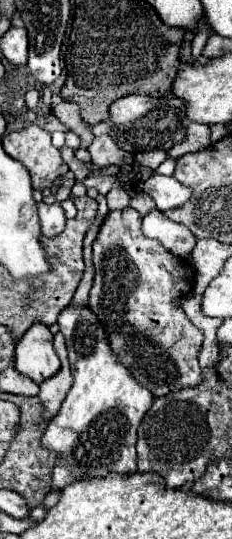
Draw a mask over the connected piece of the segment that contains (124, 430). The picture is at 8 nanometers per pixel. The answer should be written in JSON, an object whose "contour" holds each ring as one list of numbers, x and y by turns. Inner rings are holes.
{"contour":[[74,305,66,307,58,317,58,325,60,333,66,337,74,383,66,399,62,401,60,411,48,421,48,427,40,439,42,447,58,453,56,465,52,469,52,491,60,491,66,485,72,485,82,479,100,479,108,477,110,473,122,473,122,475,136,473,136,429,142,421,142,415,146,415,150,403,154,401,152,393,146,391,146,387,142,387,140,383,136,383,132,373,116,361,100,321,88,307,74,307]]}

